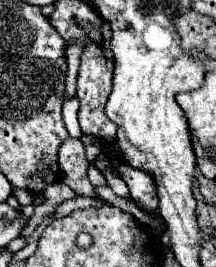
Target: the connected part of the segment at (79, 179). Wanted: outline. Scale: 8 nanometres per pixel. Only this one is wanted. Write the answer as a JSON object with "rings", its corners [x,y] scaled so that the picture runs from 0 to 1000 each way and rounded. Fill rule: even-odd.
{"rings":[[[315,517],[269,562],[269,622],[287,644],[296,689],[315,689],[370,734],[435,734],[435,704],[398,667],[407,599],[389,577],[380,524]]]}

